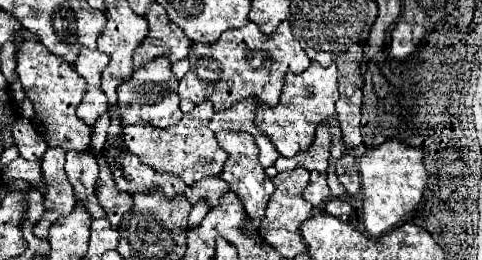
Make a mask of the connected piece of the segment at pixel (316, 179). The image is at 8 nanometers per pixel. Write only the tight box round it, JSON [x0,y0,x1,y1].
[305,172,329,206]

